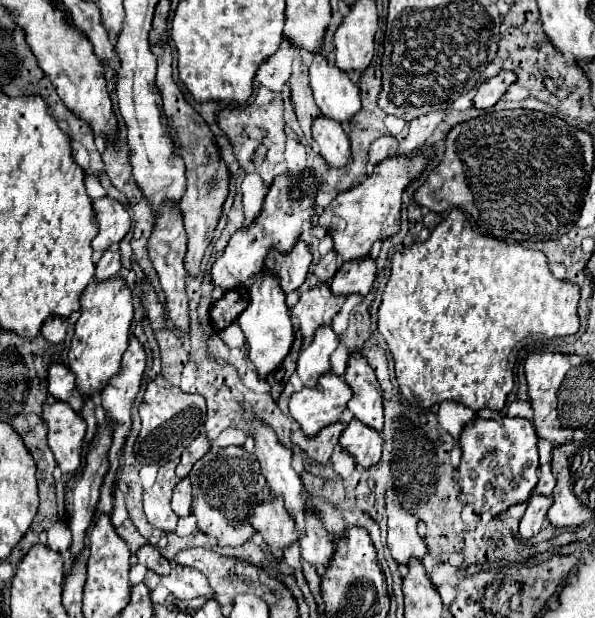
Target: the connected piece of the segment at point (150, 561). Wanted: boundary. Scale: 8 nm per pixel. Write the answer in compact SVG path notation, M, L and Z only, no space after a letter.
M144 544L138 552L136 552L136 556L138 556L138 562L140 564L144 564L148 570L154 570L156 574L170 574L170 562L158 552L158 548L156 546L152 546L152 544Z

